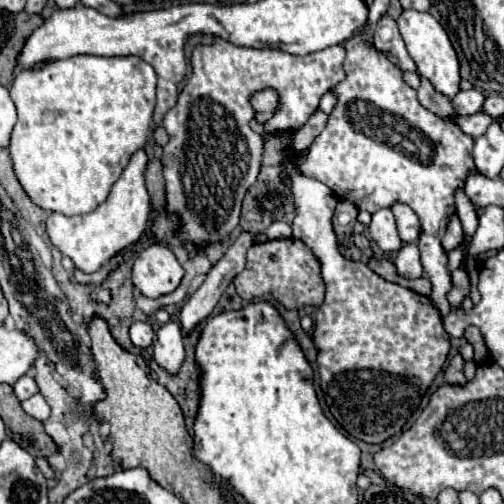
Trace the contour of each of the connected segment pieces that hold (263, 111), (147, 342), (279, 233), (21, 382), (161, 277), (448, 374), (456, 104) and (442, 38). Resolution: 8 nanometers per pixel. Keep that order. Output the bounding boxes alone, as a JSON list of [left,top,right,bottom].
[[252,89,278,123],[130,323,154,349],[266,221,292,239],[14,375,38,401],[132,243,184,297],[444,365,466,383],[452,89,484,115],[398,11,460,99]]

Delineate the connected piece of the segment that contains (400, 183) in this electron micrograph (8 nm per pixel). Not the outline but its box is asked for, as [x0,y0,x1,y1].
[298,31,476,315]

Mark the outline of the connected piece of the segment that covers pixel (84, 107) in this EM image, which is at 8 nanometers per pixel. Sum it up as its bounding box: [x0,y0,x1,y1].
[10,55,156,215]

